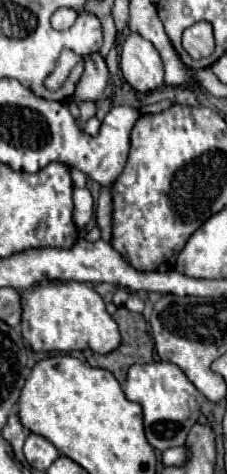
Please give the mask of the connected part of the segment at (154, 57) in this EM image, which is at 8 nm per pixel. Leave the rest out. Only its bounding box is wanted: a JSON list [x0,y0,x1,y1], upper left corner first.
[120,32,164,92]

